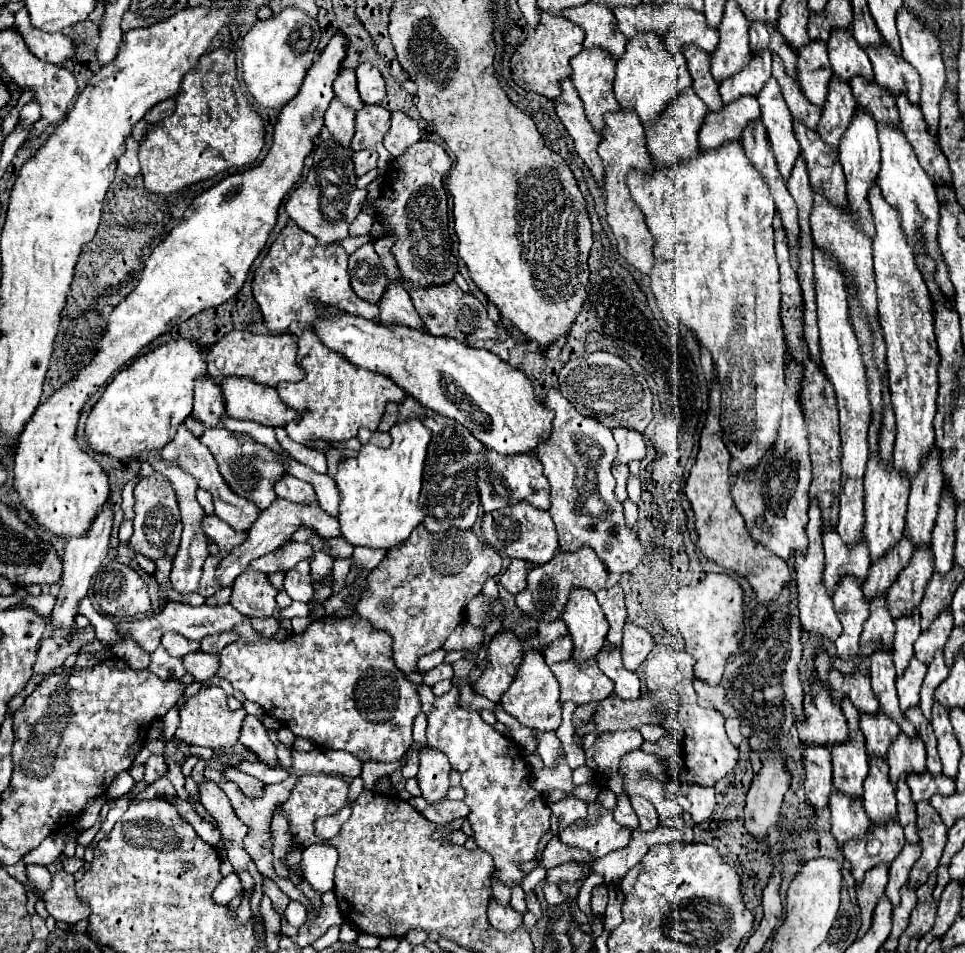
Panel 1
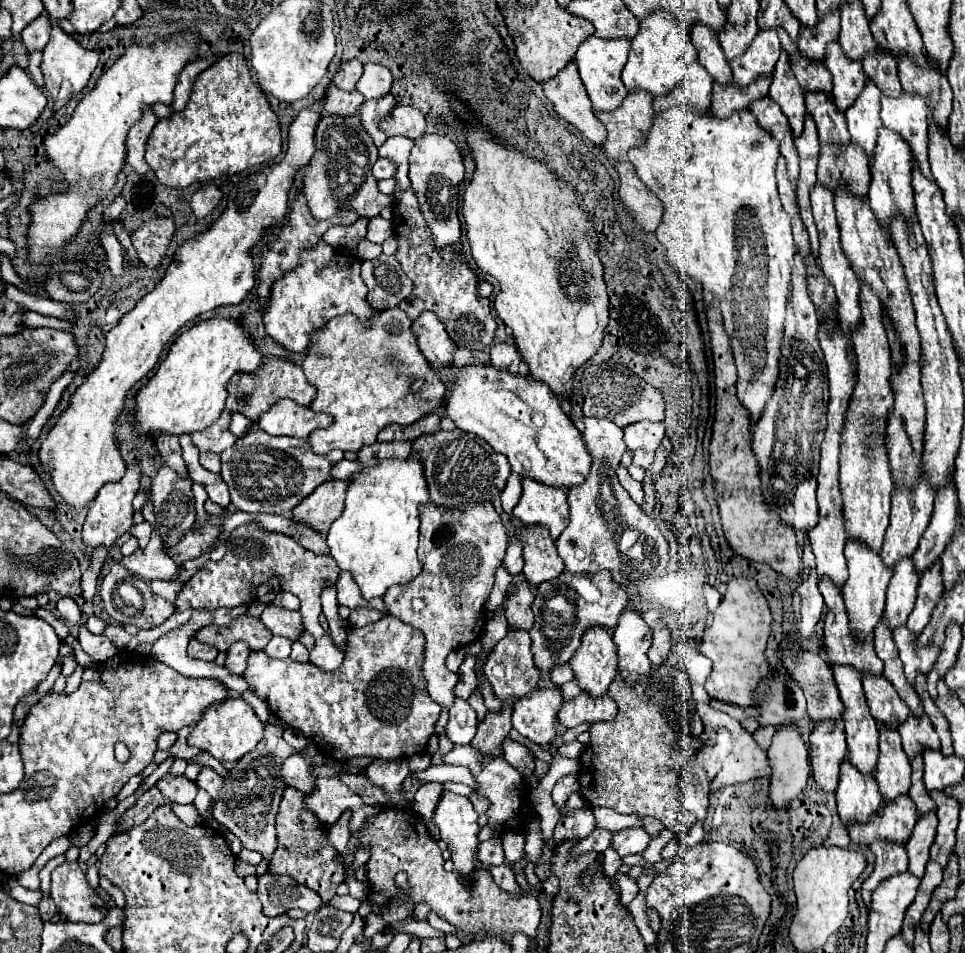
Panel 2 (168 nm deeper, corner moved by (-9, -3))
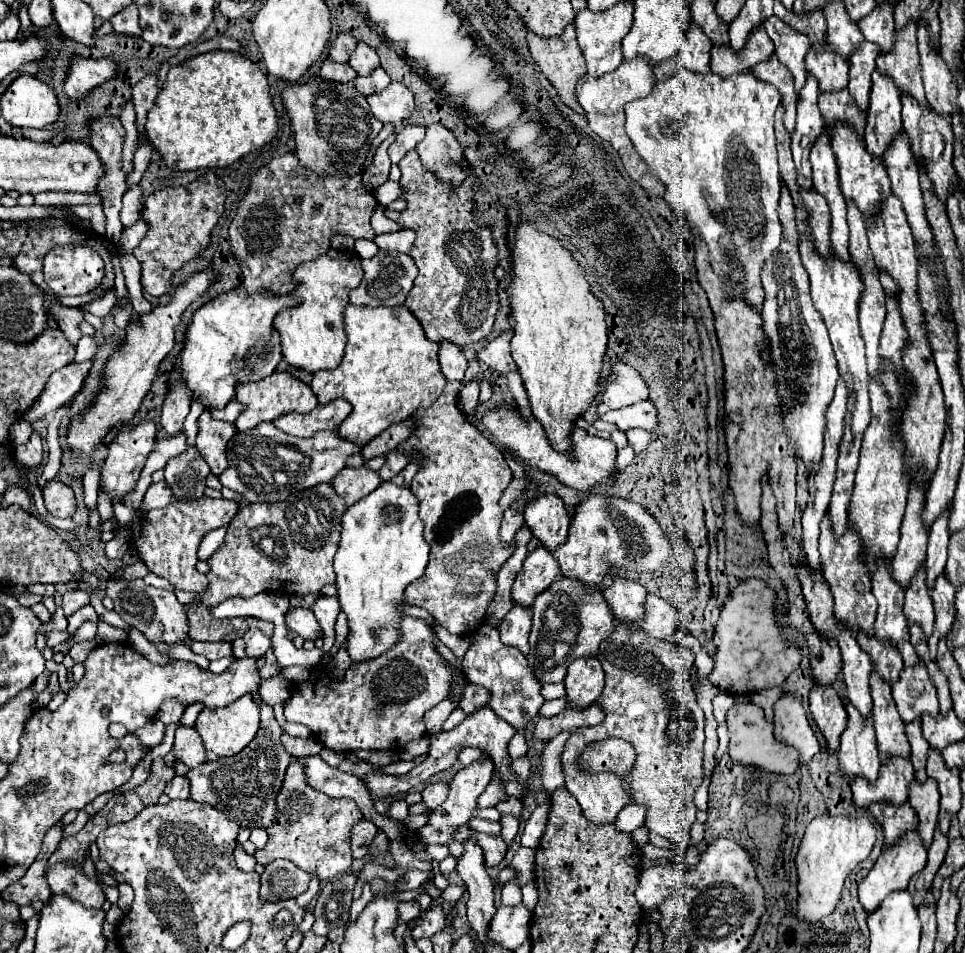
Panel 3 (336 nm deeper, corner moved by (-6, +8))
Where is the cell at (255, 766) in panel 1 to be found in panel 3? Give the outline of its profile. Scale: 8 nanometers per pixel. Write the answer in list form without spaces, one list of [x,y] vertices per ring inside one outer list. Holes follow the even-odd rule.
[[[398,799],[390,804],[388,810],[390,819],[403,822],[409,815],[408,804],[404,799]]]

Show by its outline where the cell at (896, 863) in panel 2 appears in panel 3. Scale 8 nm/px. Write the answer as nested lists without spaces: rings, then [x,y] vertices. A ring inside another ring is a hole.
[[[906,801],[906,805],[900,805],[894,809],[894,805],[870,805],[870,811],[884,827],[884,847],[890,847],[896,843],[898,837],[912,831],[916,827],[916,813],[912,805]]]

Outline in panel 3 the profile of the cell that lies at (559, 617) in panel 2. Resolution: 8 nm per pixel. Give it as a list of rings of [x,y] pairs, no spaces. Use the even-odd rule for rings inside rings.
[[[558,577],[532,605],[532,631],[530,631],[530,667],[538,681],[558,683],[564,681],[568,665],[580,657],[596,657],[598,645],[614,631],[614,615],[608,607],[602,589],[588,595],[584,585],[576,579]]]

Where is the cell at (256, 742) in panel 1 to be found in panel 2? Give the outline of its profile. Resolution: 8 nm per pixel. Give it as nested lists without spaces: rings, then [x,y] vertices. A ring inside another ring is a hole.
[[[291,754],[289,758],[285,758],[285,764],[281,766],[281,780],[285,780],[287,786],[293,786],[301,792],[309,792],[315,776],[311,774],[311,768],[305,764],[301,756]]]

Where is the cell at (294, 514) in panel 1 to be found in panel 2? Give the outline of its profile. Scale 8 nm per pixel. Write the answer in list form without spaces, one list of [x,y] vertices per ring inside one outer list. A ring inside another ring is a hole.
[[[327,480],[317,486],[315,492],[305,496],[297,508],[293,508],[293,520],[325,534],[335,518],[341,516],[345,508],[347,480]]]

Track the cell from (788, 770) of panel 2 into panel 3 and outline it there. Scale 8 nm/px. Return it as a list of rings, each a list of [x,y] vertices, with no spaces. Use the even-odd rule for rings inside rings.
[[[784,693],[774,703],[774,735],[780,743],[792,745],[800,751],[802,765],[820,751],[816,733],[808,723],[800,697],[796,695]]]

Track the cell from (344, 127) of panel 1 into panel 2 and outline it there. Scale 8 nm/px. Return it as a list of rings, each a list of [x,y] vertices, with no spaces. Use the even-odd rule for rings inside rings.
[[[331,84],[325,92],[323,102],[325,102],[323,104],[325,110],[329,110],[335,116],[347,118],[347,116],[359,116],[359,108],[365,102],[365,98],[357,90],[355,92],[343,92],[335,84]]]

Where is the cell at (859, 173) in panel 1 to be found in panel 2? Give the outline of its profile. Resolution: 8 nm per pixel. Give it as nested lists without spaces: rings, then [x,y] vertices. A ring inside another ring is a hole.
[[[867,82],[857,102],[849,108],[849,112],[845,112],[851,142],[861,146],[869,158],[873,158],[873,148],[877,144],[877,130],[883,126],[879,118],[879,108],[881,108],[881,92],[875,88],[875,84]]]

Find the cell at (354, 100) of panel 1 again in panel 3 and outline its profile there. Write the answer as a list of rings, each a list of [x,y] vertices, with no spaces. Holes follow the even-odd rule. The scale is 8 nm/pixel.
[[[338,33],[338,37],[330,43],[328,47],[328,53],[330,53],[330,59],[332,61],[338,61],[338,63],[346,63],[350,53],[354,51],[356,47],[356,39],[350,35],[350,33]]]

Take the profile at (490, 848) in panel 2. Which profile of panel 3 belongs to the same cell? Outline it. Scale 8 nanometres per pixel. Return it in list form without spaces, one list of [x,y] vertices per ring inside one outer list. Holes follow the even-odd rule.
[[[474,817],[470,821],[470,825],[476,829],[476,831],[484,831],[484,833],[500,833],[500,823],[496,821],[486,821],[486,819],[480,819],[480,817]]]

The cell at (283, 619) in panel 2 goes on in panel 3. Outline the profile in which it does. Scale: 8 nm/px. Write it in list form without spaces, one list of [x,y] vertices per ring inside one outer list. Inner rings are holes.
[[[294,609],[286,613],[286,625],[288,629],[296,631],[302,639],[324,639],[324,631],[318,625],[314,613],[310,609]]]

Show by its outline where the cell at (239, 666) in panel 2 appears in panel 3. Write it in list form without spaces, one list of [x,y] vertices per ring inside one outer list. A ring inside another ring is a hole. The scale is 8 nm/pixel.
[[[248,629],[244,635],[246,641],[246,655],[248,657],[262,657],[270,647],[270,637],[264,635],[260,629]]]

